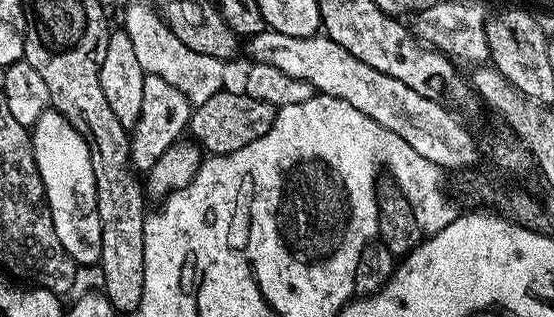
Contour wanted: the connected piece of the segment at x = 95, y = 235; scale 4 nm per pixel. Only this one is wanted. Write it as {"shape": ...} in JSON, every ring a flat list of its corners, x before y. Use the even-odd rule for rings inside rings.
{"shape":[[55,111,43,113,41,117,36,120,35,125,31,126,30,136,32,138,34,159,36,160,36,166,38,167,38,175,44,184,46,199,48,200,48,206,50,207,50,215,54,219,54,231,58,231,58,239,62,242,62,247,66,247,66,251,75,259,77,266,99,265,100,256,102,255,102,227,100,226,100,220,98,219,98,199,96,198,96,188,94,187,94,167,90,167,90,151,92,148,88,146,84,136,78,132,78,130,73,127,61,113]]}

